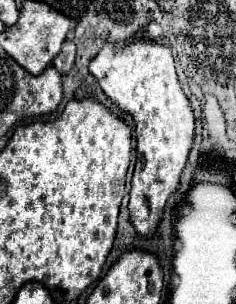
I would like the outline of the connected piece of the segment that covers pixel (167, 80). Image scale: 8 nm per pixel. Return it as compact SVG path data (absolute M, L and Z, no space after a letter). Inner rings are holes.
M130 42L124 48L104 46L90 62L89 71L93 76L96 74L94 78L110 102L134 120L138 160L128 210L136 234L152 240L162 222L166 202L180 186L180 176L194 146L194 114L180 88L172 50L158 42Z

